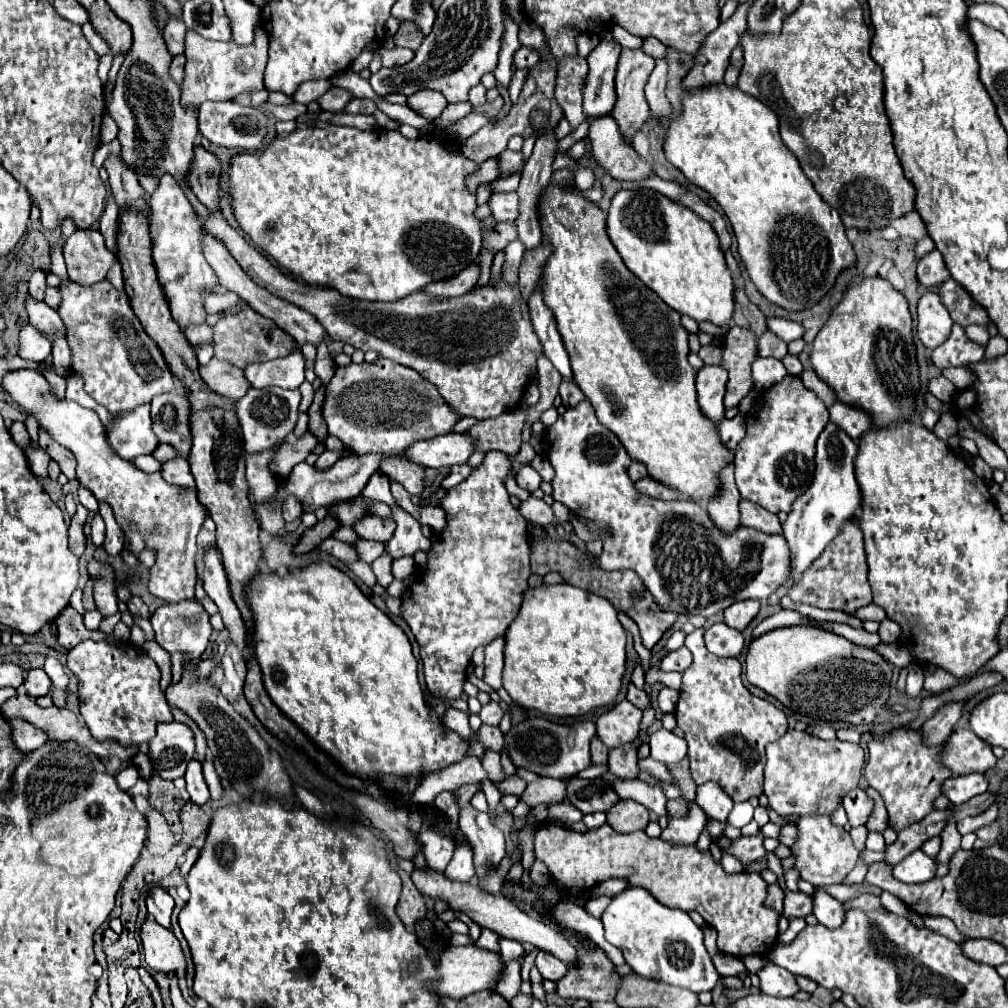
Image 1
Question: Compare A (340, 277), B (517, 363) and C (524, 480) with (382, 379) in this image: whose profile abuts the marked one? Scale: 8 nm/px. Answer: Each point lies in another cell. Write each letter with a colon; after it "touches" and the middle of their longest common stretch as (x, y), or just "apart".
A: apart
B: touches (426, 380)
C: apart

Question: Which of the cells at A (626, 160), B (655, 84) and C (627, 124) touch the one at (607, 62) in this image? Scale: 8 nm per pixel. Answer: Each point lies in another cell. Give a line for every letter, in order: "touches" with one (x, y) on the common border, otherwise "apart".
A: touches (598, 115)
B: apart
C: touches (614, 82)

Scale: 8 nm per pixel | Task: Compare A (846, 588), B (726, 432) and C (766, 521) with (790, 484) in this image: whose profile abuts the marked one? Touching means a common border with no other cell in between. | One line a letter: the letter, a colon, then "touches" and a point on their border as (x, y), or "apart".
A: apart
B: touches (744, 435)
C: touches (759, 505)

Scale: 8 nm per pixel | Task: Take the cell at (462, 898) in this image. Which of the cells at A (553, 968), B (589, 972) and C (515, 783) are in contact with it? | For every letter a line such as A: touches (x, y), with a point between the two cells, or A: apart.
A: touches (556, 957)
B: touches (577, 958)
C: apart

